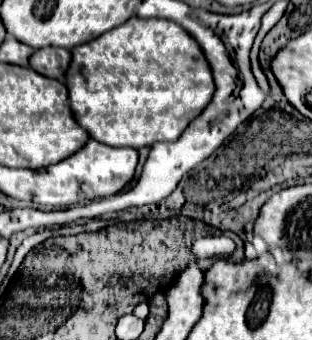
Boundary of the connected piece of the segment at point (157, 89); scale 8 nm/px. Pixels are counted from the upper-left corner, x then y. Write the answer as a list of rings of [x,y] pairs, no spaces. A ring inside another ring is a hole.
[[[129,18],[125,24],[101,34],[89,44],[81,44],[71,50],[71,64],[65,72],[65,86],[69,88],[69,108],[89,138],[121,148],[143,148],[155,142],[173,142],[181,136],[187,124],[197,118],[209,104],[215,84],[209,64],[199,44],[175,22],[161,18]]]

